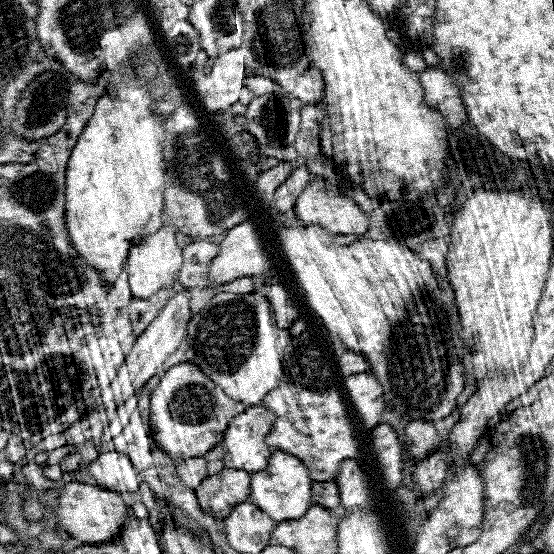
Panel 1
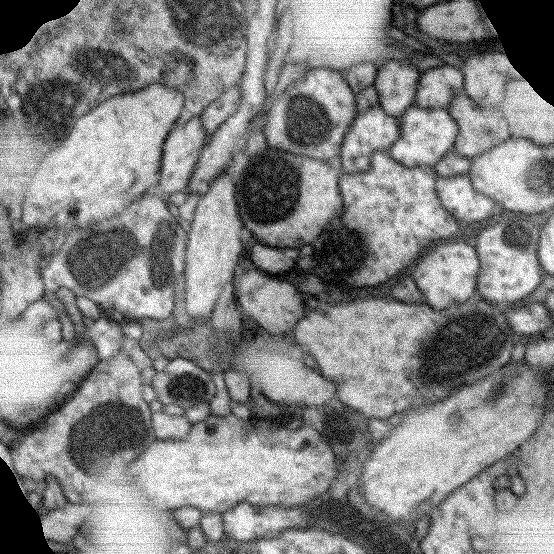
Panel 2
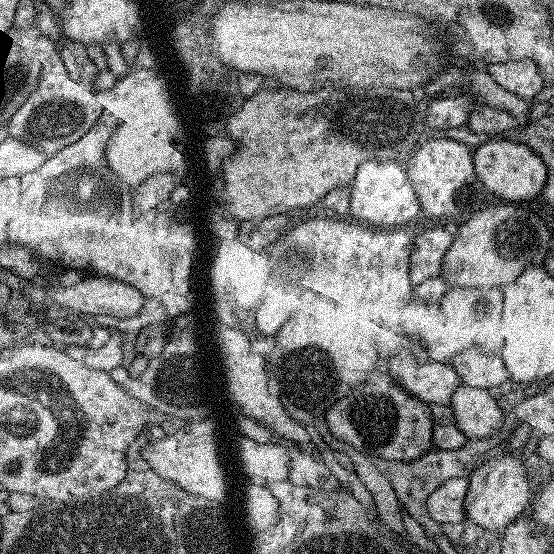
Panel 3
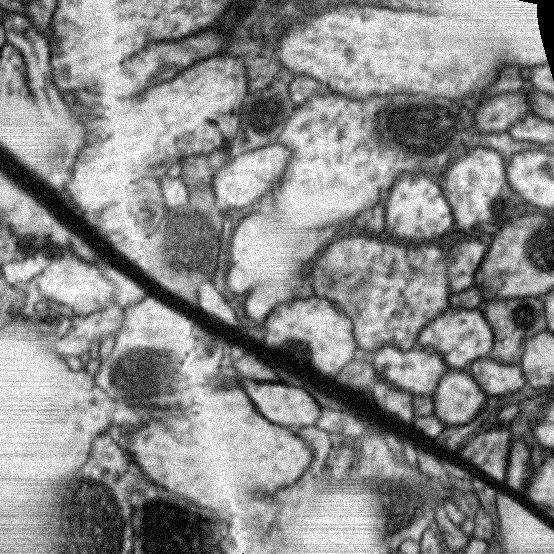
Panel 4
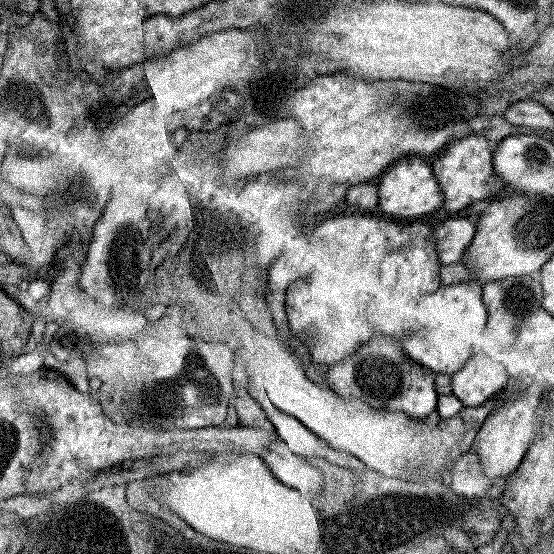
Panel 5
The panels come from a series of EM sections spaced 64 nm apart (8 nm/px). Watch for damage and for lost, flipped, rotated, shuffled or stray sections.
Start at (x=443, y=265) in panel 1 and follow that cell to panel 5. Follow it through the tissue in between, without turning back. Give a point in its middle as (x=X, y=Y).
(x=310, y=64)

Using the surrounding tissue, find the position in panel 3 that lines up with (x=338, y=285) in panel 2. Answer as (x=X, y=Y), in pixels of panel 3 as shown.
(x=277, y=233)

